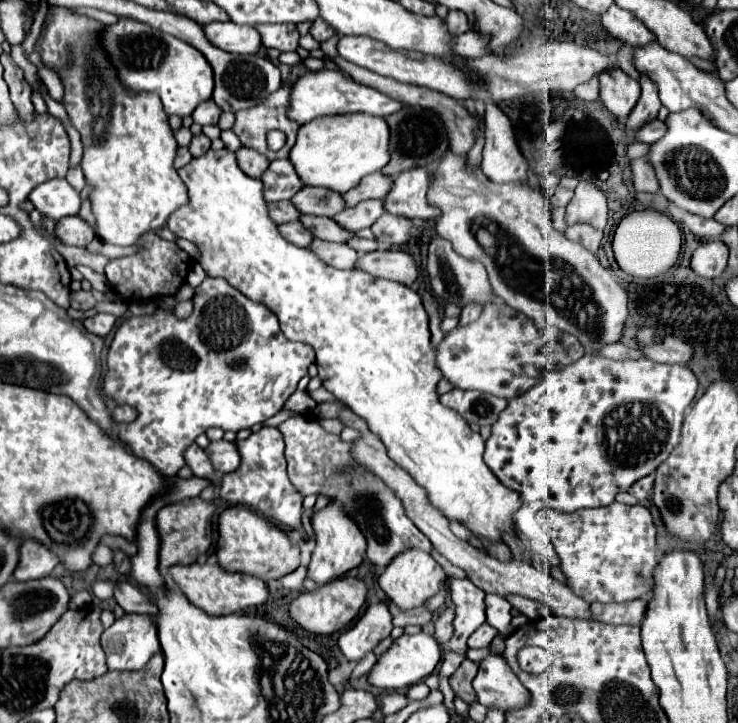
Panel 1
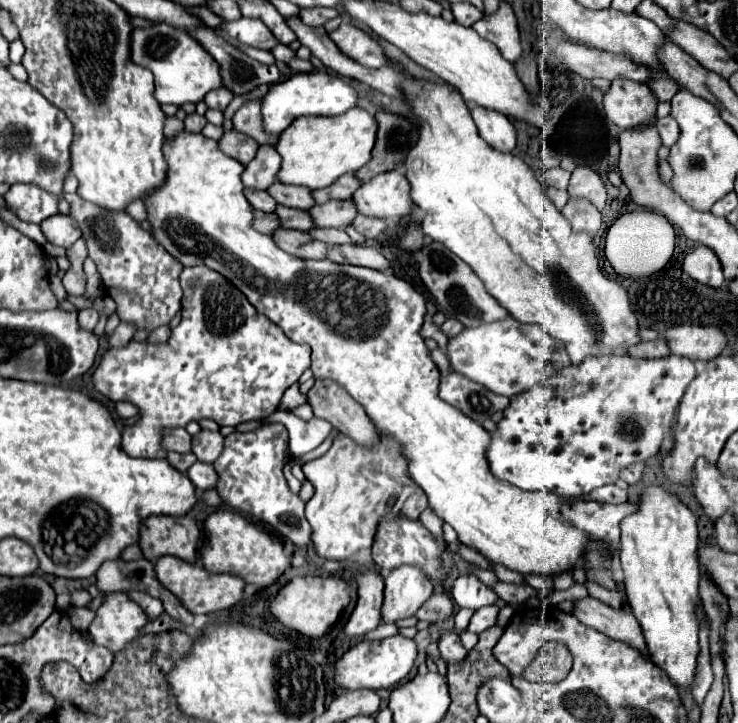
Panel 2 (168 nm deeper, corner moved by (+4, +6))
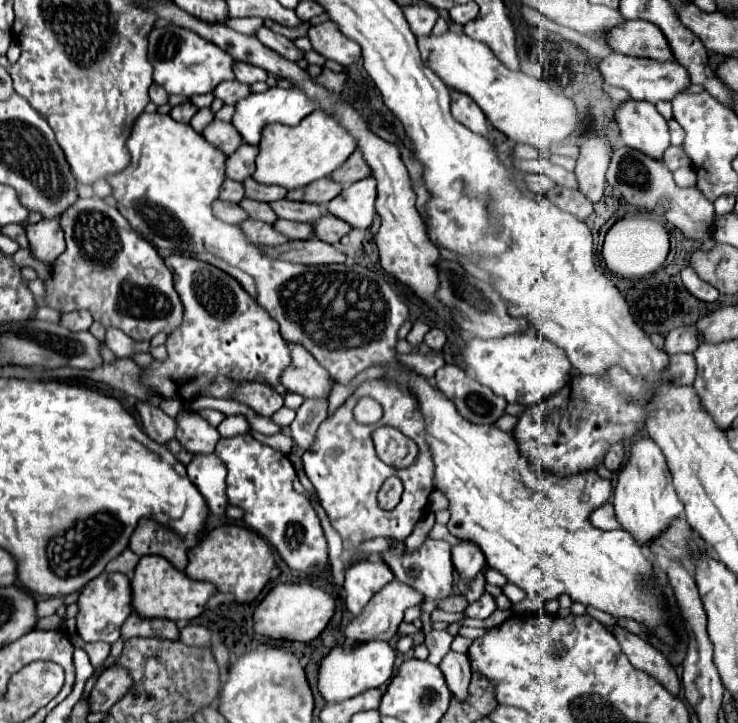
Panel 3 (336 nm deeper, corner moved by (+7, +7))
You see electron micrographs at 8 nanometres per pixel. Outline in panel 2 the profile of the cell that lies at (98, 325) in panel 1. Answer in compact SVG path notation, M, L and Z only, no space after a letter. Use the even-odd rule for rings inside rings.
M83 309L83 311L79 311L79 325L83 329L93 331L95 325L97 325L97 321L99 321L99 313L95 309Z

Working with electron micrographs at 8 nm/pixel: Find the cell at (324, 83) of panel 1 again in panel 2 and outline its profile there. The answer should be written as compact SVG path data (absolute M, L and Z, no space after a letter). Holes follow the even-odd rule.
M309 71L295 73L287 81L273 85L269 93L263 97L261 109L265 117L265 129L269 129L269 133L281 133L291 125L293 119L301 115L343 115L345 111L357 107L357 101L357 91L341 77L329 75L325 71Z

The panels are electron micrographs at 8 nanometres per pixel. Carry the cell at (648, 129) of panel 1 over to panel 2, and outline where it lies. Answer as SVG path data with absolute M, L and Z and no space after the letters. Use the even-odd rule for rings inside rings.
M673 117L659 119L659 135L663 145L673 145L673 141L679 137L679 125L673 121Z

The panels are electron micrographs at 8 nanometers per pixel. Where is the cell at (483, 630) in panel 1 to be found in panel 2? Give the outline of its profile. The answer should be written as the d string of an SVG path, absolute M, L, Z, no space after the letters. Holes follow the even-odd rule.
M489 605L489 607L485 607L485 609L477 611L477 613L473 613L467 631L477 633L477 635L483 633L485 629L489 629L489 627L493 627L493 625L497 623L497 613L499 613L499 609L497 609L495 605Z

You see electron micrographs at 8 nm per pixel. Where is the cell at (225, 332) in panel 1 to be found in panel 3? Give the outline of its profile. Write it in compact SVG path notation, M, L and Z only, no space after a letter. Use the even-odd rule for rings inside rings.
M172 254L164 258L174 272L174 284L184 304L184 322L168 340L168 360L154 362L144 368L144 384L162 394L162 382L170 380L172 388L164 392L166 398L184 398L186 402L204 394L206 386L216 376L230 376L234 380L256 380L278 386L278 378L290 366L290 352L280 336L278 322L240 286L240 282L220 268L198 258Z

